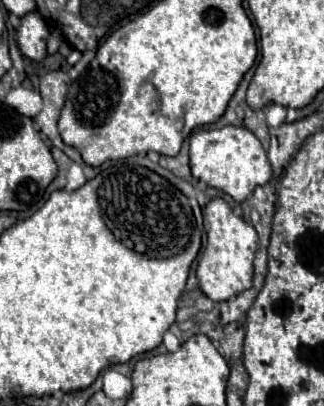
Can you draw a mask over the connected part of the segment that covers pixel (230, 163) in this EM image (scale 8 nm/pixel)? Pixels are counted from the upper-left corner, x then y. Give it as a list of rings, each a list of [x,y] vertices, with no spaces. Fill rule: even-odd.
[[[227,125],[223,129],[212,126],[201,127],[199,131],[191,133],[189,143],[189,165],[191,173],[197,181],[203,181],[209,187],[221,189],[227,195],[231,195],[237,203],[243,203],[253,195],[253,189],[257,185],[269,183],[273,177],[271,165],[267,161],[267,155],[259,143],[259,139],[245,127],[233,127]]]

